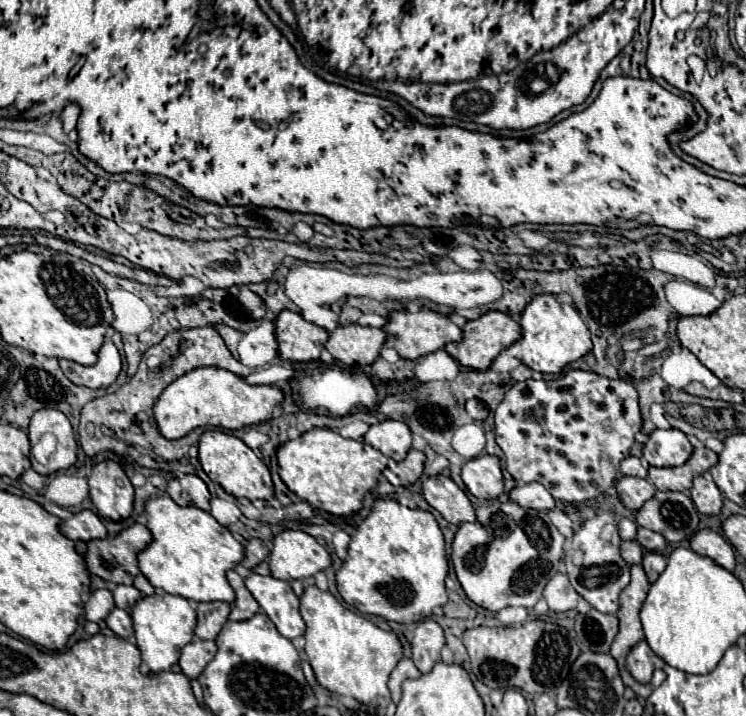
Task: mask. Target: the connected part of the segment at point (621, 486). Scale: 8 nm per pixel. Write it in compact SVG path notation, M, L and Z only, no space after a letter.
M623 475L615 481L615 489L617 489L619 501L631 511L641 509L641 505L645 501L649 501L649 497L653 497L653 493L655 493L655 487L647 479L627 477L627 475Z

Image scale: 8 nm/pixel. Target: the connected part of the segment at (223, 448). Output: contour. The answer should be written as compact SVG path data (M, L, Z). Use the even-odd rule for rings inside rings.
M209 429L199 439L199 461L203 471L209 475L209 479L217 485L221 485L229 495L241 499L271 499L273 497L273 481L267 465L249 449L241 439L237 439L231 433L223 433L217 429Z

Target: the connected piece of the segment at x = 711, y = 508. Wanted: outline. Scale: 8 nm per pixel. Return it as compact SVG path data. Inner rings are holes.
M703 475L693 479L691 487L691 499L699 513L703 515L719 515L723 509L723 497L721 491L713 481L707 481Z

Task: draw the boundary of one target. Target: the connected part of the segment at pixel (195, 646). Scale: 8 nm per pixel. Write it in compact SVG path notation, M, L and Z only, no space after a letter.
M193 639L185 647L181 647L181 655L179 655L181 673L187 675L189 679L195 679L205 669L205 665L215 657L215 651L217 651L215 641Z

